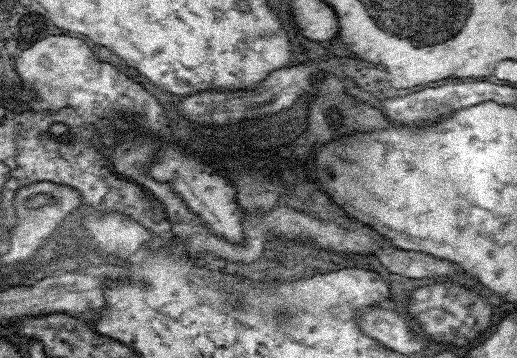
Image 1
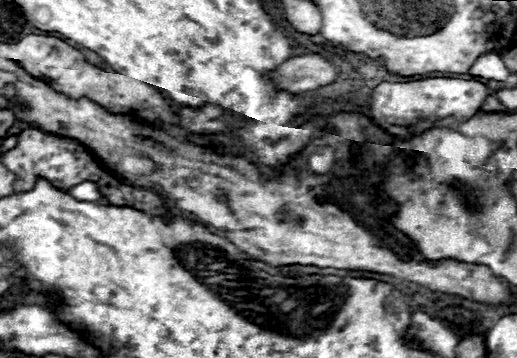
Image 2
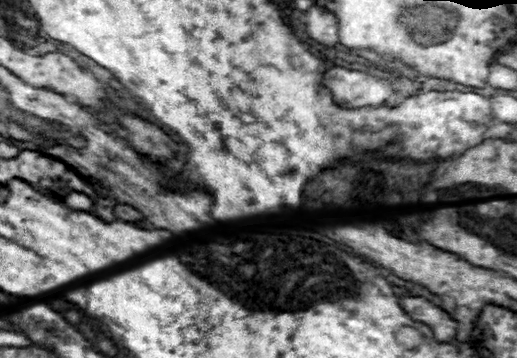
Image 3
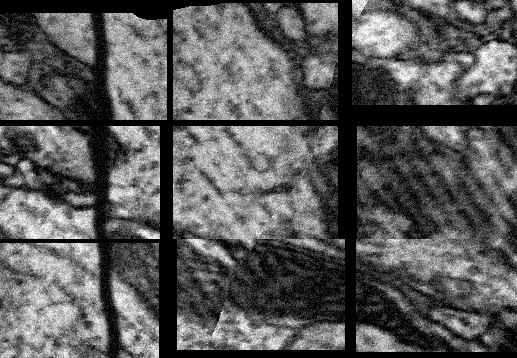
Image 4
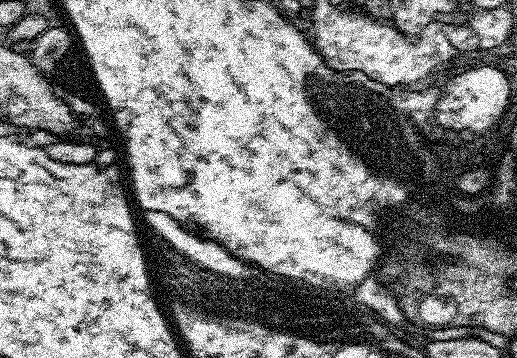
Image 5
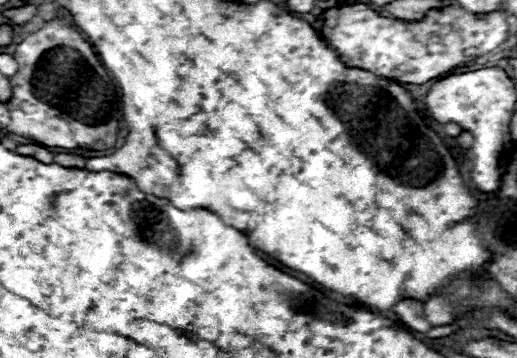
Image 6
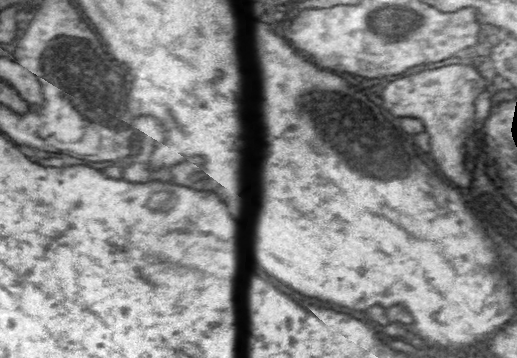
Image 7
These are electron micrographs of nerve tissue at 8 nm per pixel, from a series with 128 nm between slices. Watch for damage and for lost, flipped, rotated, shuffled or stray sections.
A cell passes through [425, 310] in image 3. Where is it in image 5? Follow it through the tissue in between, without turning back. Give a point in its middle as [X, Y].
[444, 353]

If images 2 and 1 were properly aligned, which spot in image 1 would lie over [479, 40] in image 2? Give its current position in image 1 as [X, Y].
[495, 42]

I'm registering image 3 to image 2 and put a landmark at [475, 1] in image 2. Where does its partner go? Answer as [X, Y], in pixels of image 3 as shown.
[494, 15]

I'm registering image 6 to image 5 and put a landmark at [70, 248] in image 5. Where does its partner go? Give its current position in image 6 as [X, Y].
[55, 255]

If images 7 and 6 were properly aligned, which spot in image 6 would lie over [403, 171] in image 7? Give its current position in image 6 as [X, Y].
[439, 176]

